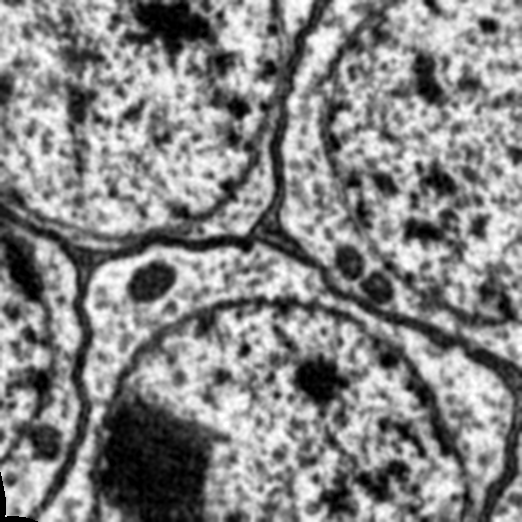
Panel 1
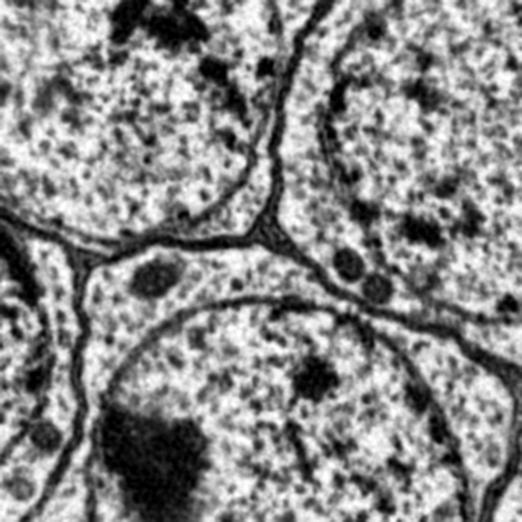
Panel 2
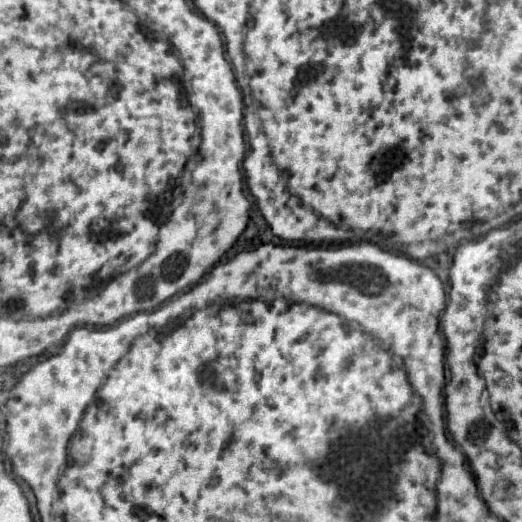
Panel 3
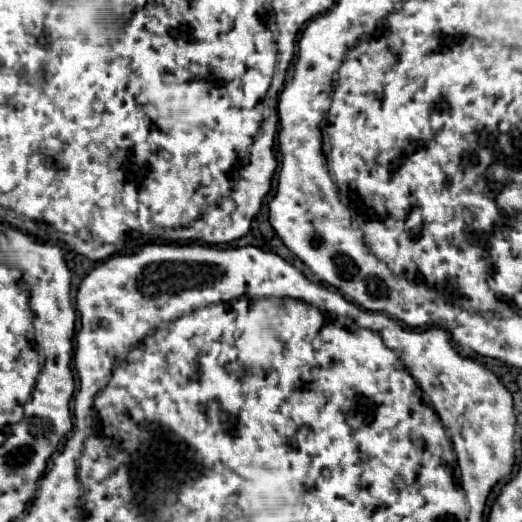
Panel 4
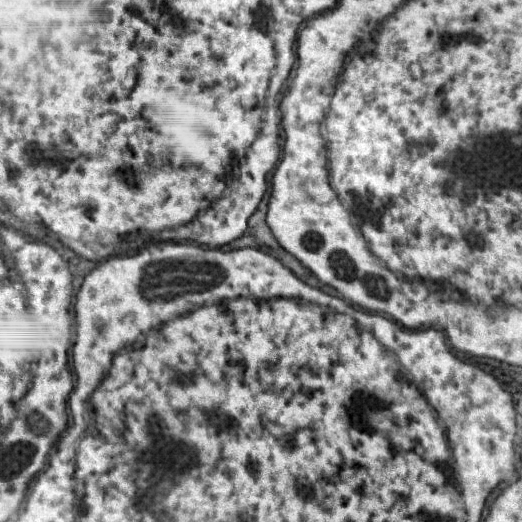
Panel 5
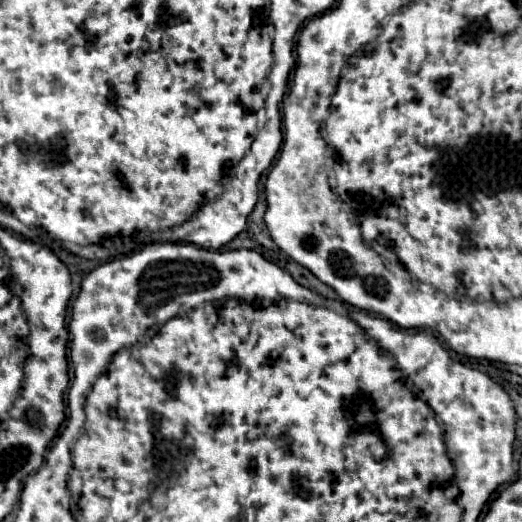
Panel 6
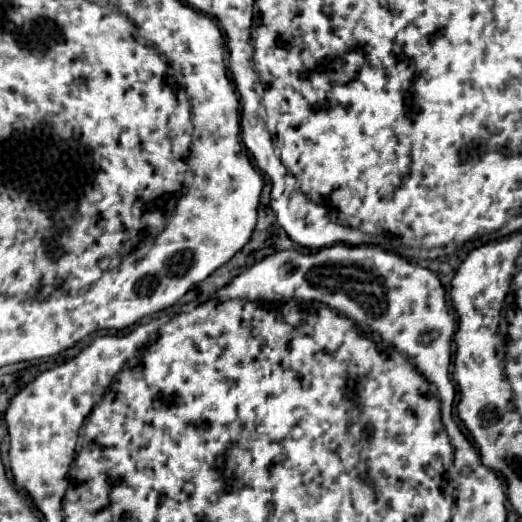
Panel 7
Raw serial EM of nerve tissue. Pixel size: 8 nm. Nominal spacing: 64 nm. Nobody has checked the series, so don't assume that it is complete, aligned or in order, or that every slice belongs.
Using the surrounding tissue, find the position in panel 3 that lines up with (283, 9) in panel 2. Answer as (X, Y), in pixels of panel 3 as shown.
(238, 9)

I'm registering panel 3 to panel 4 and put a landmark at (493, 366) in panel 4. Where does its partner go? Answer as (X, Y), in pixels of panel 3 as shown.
(28, 366)

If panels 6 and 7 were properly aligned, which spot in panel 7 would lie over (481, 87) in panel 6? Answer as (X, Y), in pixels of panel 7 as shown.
(40, 87)

